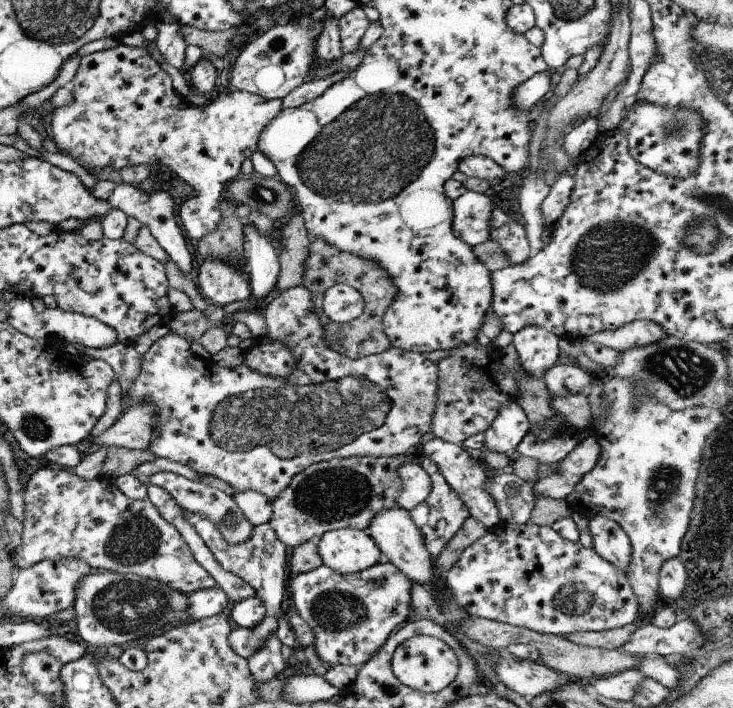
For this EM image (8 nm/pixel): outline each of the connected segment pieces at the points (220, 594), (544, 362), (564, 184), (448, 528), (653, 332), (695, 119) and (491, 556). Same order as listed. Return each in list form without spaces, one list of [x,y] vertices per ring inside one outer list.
[[[219,586],[190,593],[187,598],[189,607],[186,613],[192,620],[222,613],[229,601],[226,593]]]
[[[526,327],[513,333],[520,366],[529,377],[544,380],[545,373],[562,360],[559,339],[540,327]]]
[[[560,174],[558,180],[550,187],[548,196],[544,198],[540,209],[544,215],[545,225],[553,227],[556,221],[562,216],[565,208],[570,203],[570,194],[574,187],[573,176]]]
[[[422,456],[419,460],[422,468],[430,475],[431,491],[428,498],[415,506],[409,513],[415,525],[421,530],[422,536],[425,538],[425,545],[432,558],[436,558],[439,552],[448,544],[448,541],[460,530],[464,521],[470,517],[468,508],[464,506],[464,502],[453,489],[448,486],[446,479],[440,472],[436,463],[428,458],[429,456]]]
[[[638,319],[617,329],[593,334],[583,342],[592,341],[623,353],[660,342],[667,336],[667,332],[654,321]]]
[[[630,100],[629,103],[626,101],[624,104],[624,108],[620,110],[623,116],[618,126],[613,128],[619,128],[626,136],[630,156],[650,170],[667,177],[685,179],[694,174],[699,165],[699,150],[702,137],[705,135],[703,118],[692,109],[663,107],[648,101],[635,101],[634,103]]]
[[[501,523],[471,544],[445,574],[444,588],[472,617],[524,627],[545,635],[565,637],[575,632],[607,631],[638,622],[639,606],[627,573],[606,562],[593,548],[562,538],[551,526]]]

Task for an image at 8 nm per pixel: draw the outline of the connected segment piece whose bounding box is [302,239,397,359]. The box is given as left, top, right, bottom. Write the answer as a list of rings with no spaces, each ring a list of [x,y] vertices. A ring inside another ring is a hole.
[[[322,239],[312,240],[310,252],[305,262],[302,285],[311,292],[311,299],[316,314],[321,320],[325,339],[334,350],[342,348],[340,352],[344,352],[344,355],[348,358],[359,359],[381,353],[392,347],[390,339],[383,331],[383,316],[394,300],[397,288],[391,282],[389,274],[375,262],[338,250],[338,248],[324,242]],[[338,283],[354,287],[363,296],[365,302],[363,313],[358,318],[339,325],[336,321],[330,320],[323,309],[323,296],[326,289]]]

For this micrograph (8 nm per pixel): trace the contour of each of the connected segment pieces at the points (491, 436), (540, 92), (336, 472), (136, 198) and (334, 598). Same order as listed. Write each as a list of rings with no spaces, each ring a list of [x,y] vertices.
[[[516,400],[506,401],[498,409],[496,418],[485,430],[485,447],[512,456],[516,446],[522,442],[529,430],[529,424],[524,409]]]
[[[550,70],[542,71],[514,89],[513,101],[519,111],[528,111],[546,94],[557,75]]]
[[[402,456],[350,457],[311,464],[295,474],[272,502],[273,513],[268,524],[282,544],[294,549],[330,531],[350,527],[366,531],[379,512],[398,508],[400,478],[397,470],[407,460]]]
[[[118,183],[118,186],[112,192],[111,197],[108,199],[111,208],[122,210],[124,214],[129,217],[138,219],[142,225],[149,227],[152,236],[158,241],[158,244],[169,254],[169,258],[178,266],[178,270],[185,274],[188,278],[192,278],[193,274],[192,257],[184,242],[184,230],[178,227],[176,218],[174,218],[174,199],[171,194],[166,191],[152,191],[147,193],[139,189],[136,185],[128,183]]]
[[[383,560],[359,573],[340,574],[322,565],[294,576],[292,602],[310,627],[313,644],[323,664],[360,668],[384,646],[392,630],[410,614],[413,582],[390,561]]]

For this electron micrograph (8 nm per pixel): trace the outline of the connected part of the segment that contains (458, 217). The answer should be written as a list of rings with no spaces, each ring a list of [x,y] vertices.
[[[467,190],[453,200],[453,233],[471,247],[490,240],[492,206],[484,193]]]

